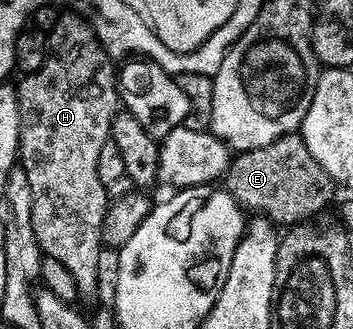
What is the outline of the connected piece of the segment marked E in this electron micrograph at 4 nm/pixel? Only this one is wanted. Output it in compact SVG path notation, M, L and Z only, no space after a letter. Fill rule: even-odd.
M288 133L275 139L275 143L267 143L267 147L237 153L229 162L223 188L235 198L242 210L267 217L274 226L292 227L312 218L309 217L312 213L328 205L335 182L323 167L319 167L319 163L315 163L311 151L307 151L305 138L297 133Z

